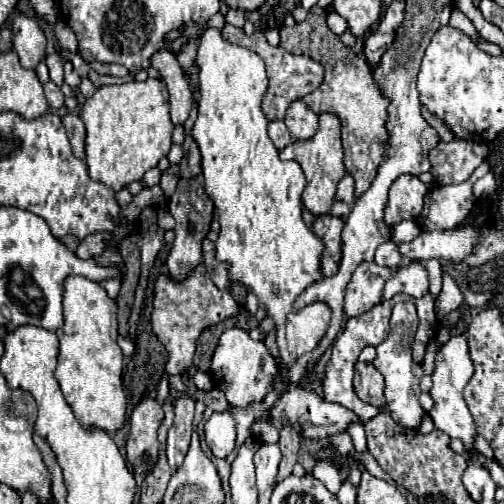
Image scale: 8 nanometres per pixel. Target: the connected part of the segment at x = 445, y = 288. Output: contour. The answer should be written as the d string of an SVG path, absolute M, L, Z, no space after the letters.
M442 264L442 292L436 298L436 316L440 322L446 320L446 314L454 308L458 308L464 302L464 296L460 294L460 288L456 286L456 282L452 282L452 276L448 274L448 264Z

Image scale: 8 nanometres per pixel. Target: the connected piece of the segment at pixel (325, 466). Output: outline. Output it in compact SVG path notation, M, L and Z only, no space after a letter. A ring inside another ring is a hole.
M324 460L316 462L312 476L318 478L332 494L336 494L338 488L342 486L342 474L340 474L332 464L328 464L328 462L324 462Z

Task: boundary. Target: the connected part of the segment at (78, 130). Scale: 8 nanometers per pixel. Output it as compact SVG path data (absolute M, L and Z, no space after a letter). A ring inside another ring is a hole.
M74 112L66 114L62 118L62 124L68 132L68 138L70 138L70 144L72 144L72 152L74 156L78 158L84 158L84 136L86 136L86 130L84 130L84 124L82 124L82 118Z

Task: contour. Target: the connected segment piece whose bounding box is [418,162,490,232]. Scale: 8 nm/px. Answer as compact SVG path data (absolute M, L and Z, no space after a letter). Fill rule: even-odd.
M484 162L470 180L462 184L436 186L424 196L424 210L418 216L418 224L422 230L450 230L466 220L472 210L474 196L472 186L478 178L482 178L490 170L490 164Z

